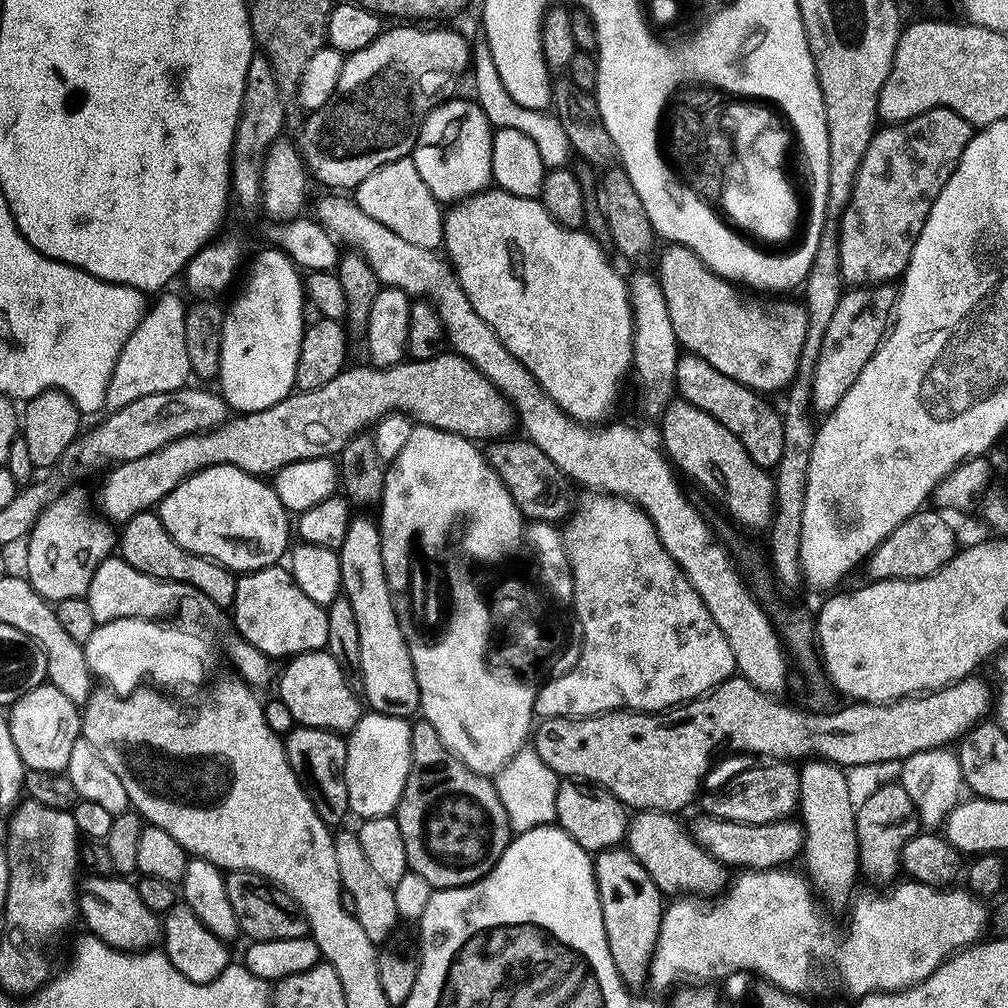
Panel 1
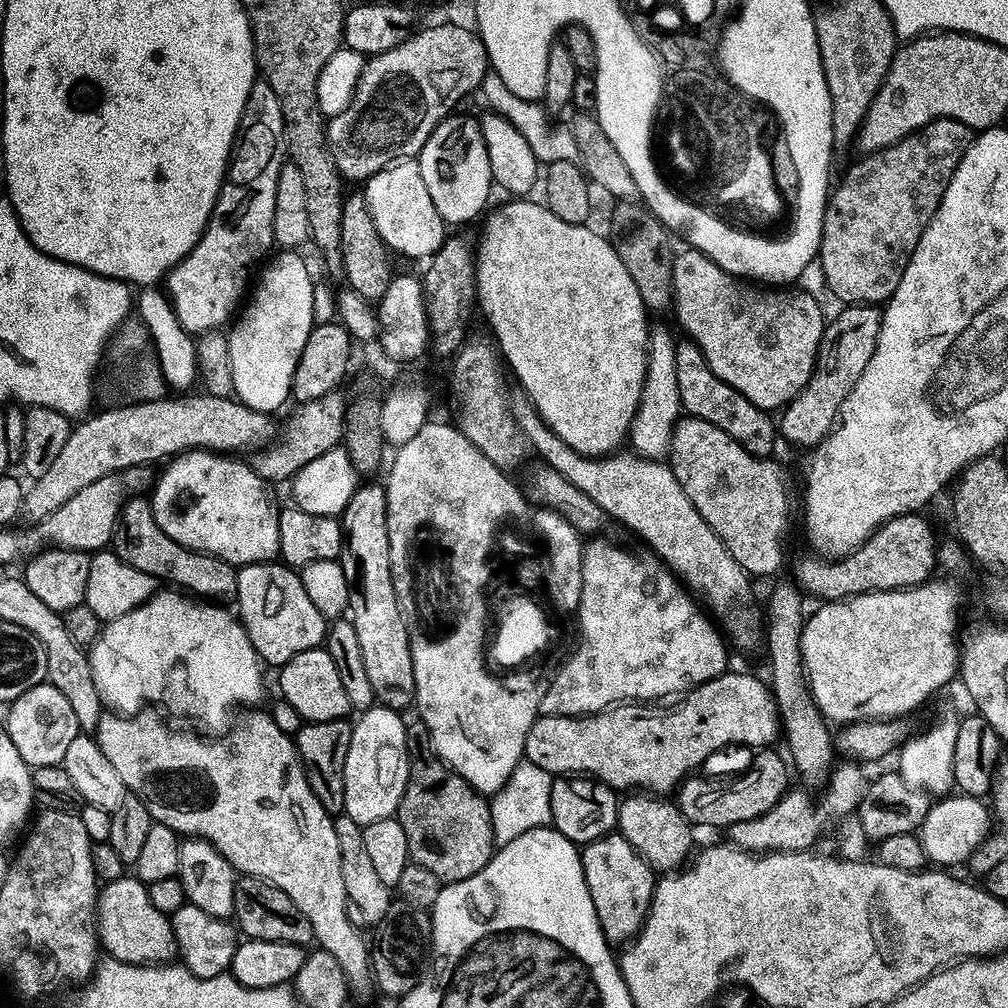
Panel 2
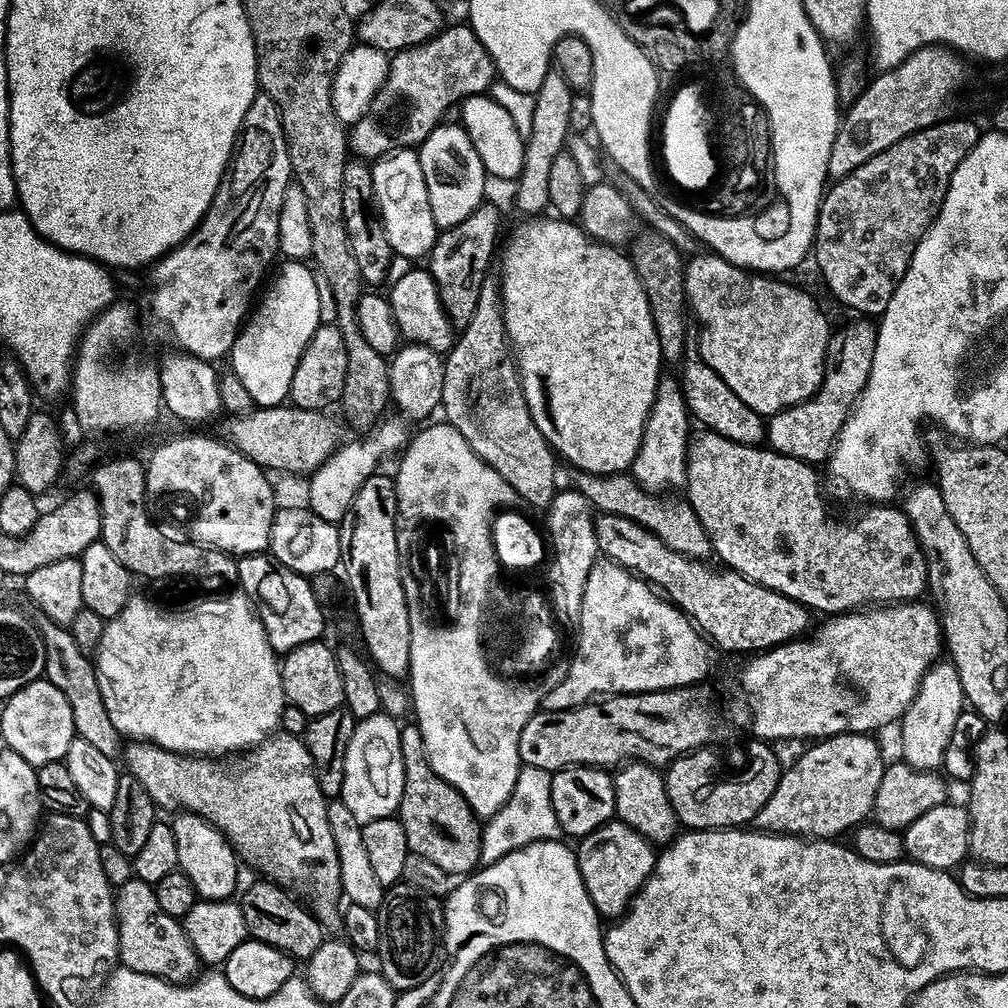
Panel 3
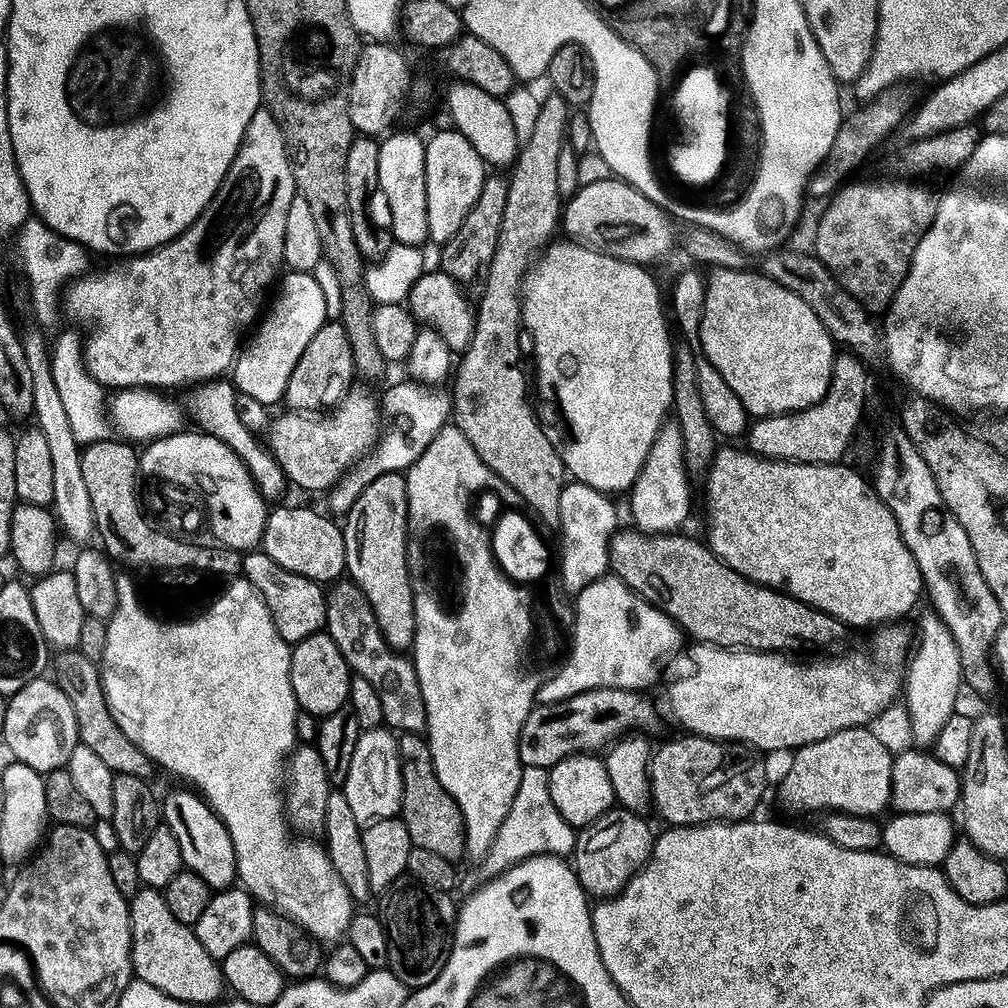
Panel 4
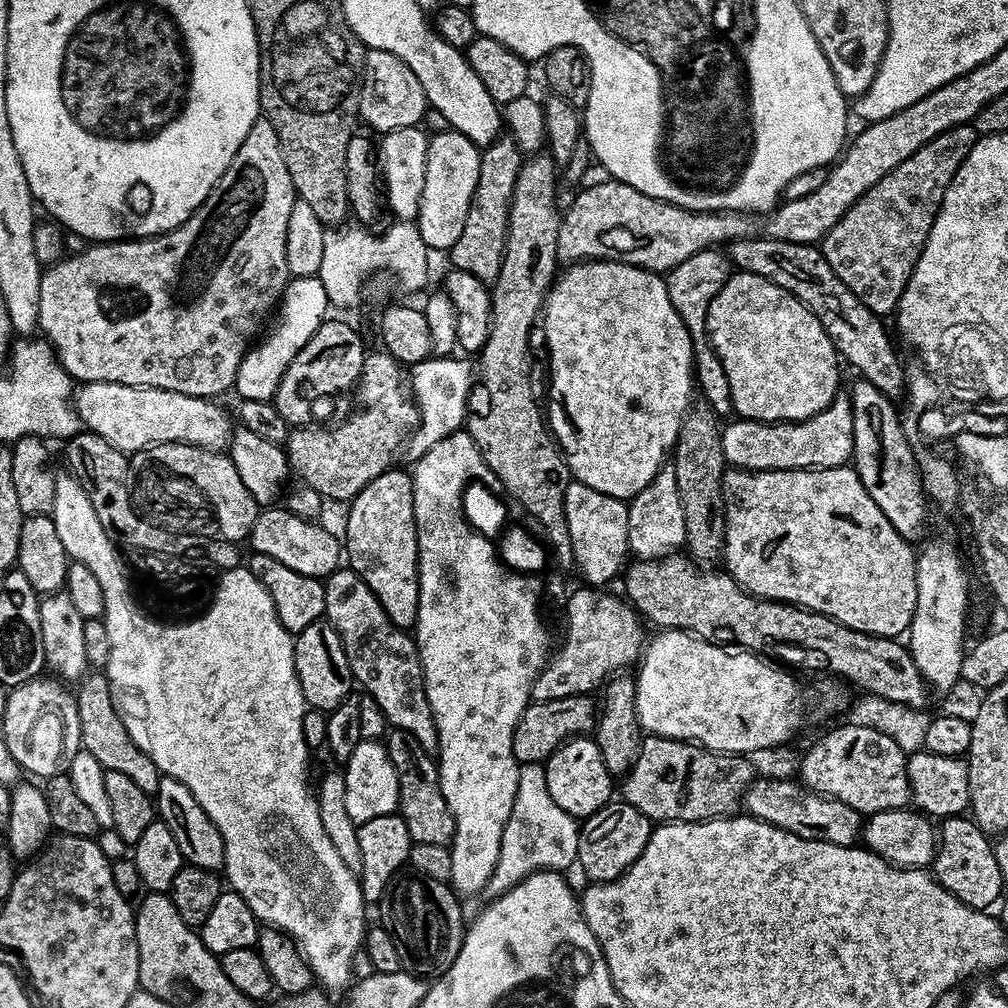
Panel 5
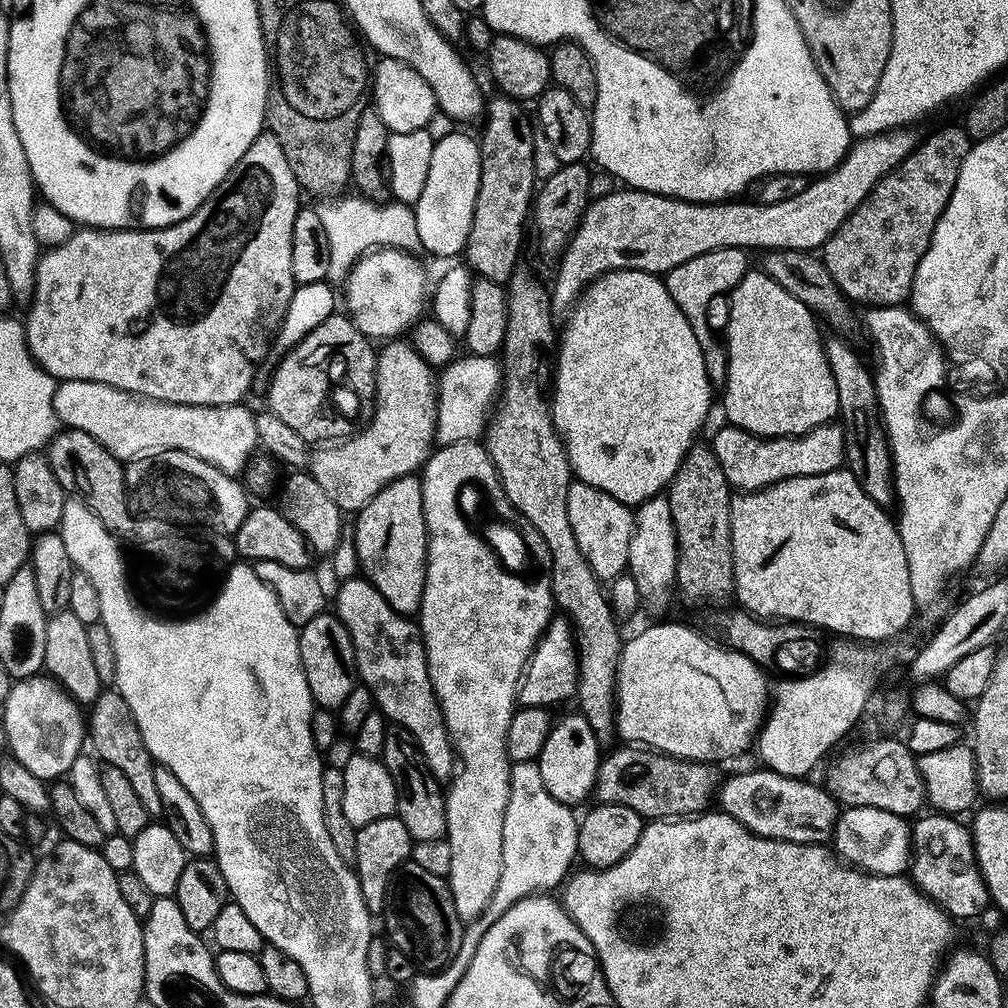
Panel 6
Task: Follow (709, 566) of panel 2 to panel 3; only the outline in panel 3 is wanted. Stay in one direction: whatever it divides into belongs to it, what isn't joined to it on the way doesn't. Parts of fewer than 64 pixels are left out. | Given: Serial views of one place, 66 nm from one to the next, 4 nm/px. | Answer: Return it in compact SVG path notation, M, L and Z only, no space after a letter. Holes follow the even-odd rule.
M617 474L615 476L577 475L575 487L587 498L589 504L597 513L609 512L618 514L622 518L630 518L646 530L650 530L670 550L678 550L678 554L692 556L695 560L704 560L713 555L712 542L702 522L698 522L698 514L688 505L687 499L667 500L667 495L653 494L643 484L639 484L631 474Z

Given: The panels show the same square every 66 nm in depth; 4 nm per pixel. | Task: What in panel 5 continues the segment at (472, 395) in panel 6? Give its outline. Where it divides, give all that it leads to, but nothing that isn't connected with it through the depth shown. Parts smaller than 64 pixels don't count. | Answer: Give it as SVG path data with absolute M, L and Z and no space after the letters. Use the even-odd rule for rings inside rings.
M427 358L411 365L410 395L420 411L420 423L408 437L402 456L415 462L442 438L461 431L468 414L468 395L474 383L474 364L457 358ZM412 372L412 376L411 376Z

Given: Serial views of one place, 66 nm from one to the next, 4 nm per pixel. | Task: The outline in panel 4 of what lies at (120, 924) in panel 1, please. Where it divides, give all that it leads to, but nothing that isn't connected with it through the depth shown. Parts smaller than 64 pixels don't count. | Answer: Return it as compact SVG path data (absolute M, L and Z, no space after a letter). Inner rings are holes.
M141 887L131 897L128 913L135 979L150 982L154 990L162 990L162 994L186 1002L189 1006L212 1004L226 992L221 965L210 954L206 954L206 949L202 942L198 942L195 931L170 914L161 889Z

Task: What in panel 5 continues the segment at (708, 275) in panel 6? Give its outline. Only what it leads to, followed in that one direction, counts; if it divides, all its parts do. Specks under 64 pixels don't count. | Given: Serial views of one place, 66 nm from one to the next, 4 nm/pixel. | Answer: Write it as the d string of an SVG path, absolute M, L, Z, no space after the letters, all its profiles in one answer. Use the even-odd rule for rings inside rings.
M705 250L686 258L686 262L678 262L678 266L674 266L666 276L670 302L674 310L678 310L678 318L682 318L692 339L695 387L720 418L733 415L732 399L730 382L726 382L726 370L722 370L722 362L708 341L708 307L714 294L718 294L718 290L722 290L722 286L728 281L729 275L730 265L727 255L720 250Z

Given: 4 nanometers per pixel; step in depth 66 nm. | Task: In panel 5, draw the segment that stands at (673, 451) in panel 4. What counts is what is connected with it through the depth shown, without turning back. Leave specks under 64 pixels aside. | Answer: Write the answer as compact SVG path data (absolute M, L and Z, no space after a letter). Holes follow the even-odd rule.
M671 466L658 470L638 495L627 501L628 512L624 517L626 544L629 551L643 560L656 560L658 557L671 555L676 547L681 547L685 540L685 515L682 502L678 498L678 482L674 478Z

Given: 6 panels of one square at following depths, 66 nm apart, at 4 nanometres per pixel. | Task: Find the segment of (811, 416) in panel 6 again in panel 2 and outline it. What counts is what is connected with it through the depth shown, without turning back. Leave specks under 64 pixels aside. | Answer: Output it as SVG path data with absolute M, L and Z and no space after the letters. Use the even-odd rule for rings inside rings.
M684 246L681 249L681 252L679 249L672 258L672 308L674 313L676 312L677 322L688 331L685 332L687 339L700 347L710 370L714 370L714 374L718 374L718 378L722 378L722 382L734 386L734 390L738 390L750 402L754 402L754 406L765 410L773 410L772 408L776 408L775 410L783 409L785 404L789 404L808 385L812 377L812 371L816 365L818 346L822 342L822 334L826 323L826 315L824 316L823 310L820 309L819 302L810 293L796 288L800 286L761 286L759 283L747 278L730 275L726 270L722 270L722 266L718 266L706 254L698 251L697 248Z

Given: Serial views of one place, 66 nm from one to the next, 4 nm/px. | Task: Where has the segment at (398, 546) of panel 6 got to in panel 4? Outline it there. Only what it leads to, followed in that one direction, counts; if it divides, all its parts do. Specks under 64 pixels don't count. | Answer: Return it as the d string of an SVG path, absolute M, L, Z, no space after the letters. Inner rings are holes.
M387 472L358 494L354 506L343 517L346 562L344 567L351 581L361 588L362 594L373 607L378 626L386 642L395 650L411 649L416 639L416 619L414 618L414 598L412 597L412 576L408 573L408 499L406 479L401 473Z

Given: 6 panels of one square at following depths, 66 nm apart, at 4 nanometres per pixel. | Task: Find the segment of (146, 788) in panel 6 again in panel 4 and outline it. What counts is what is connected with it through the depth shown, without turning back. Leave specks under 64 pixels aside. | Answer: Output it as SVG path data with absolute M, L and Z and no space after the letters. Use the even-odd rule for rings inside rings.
M64 650L55 657L56 676L54 683L63 690L66 698L70 698L70 706L74 710L74 722L76 723L76 735L79 743L90 746L106 766L114 774L134 774L134 778L142 778L151 781L154 765L150 757L142 754L122 729L118 722L114 722L114 714L110 714L110 706L106 706L106 694L102 686L102 678L97 661L86 658L78 650Z

